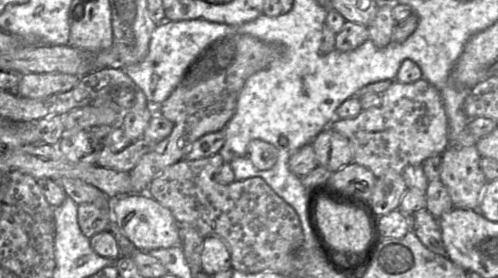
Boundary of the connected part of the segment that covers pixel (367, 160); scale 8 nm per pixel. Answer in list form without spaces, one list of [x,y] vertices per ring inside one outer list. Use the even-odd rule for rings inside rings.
[[[424,78],[407,84],[393,81],[382,94],[378,107],[362,110],[354,118],[335,118],[329,127],[348,138],[353,150],[353,162],[371,170],[376,178],[387,172],[402,173],[408,165],[422,165],[427,158],[441,155],[449,146],[448,119],[441,93]]]

